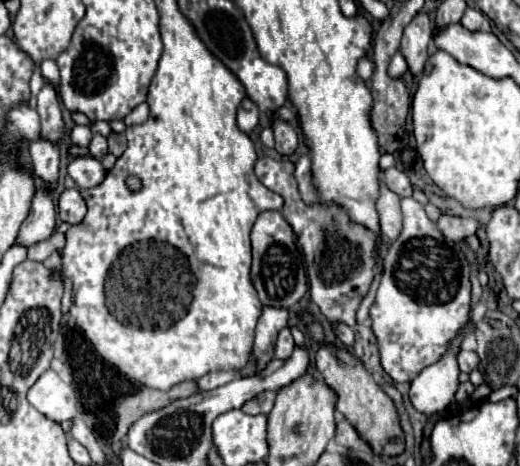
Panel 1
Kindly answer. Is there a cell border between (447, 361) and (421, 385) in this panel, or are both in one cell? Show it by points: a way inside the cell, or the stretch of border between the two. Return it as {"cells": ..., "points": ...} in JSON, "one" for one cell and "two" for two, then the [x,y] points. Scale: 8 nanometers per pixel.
{"cells":"one","points":[[438,379]]}

